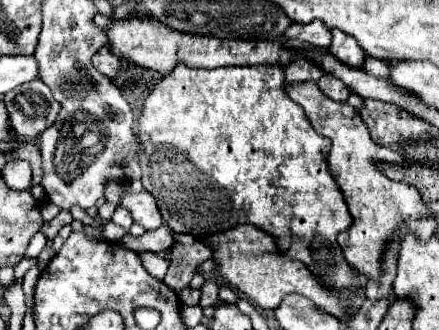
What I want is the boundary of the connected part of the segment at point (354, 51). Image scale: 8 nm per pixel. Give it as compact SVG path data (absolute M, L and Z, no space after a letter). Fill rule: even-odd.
M333 30L333 44L329 46L329 52L337 60L341 60L343 64L349 64L353 68L361 68L363 60L365 60L365 52L357 44L357 40L353 40L353 36L349 36L341 30Z

